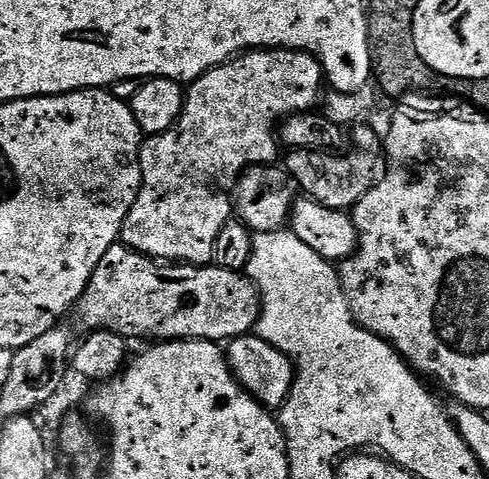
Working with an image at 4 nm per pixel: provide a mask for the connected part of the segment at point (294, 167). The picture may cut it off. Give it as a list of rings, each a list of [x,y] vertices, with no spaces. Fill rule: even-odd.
[[[359,125],[353,131],[352,142],[358,145],[358,150],[352,151],[347,158],[338,158],[342,156],[325,150],[290,150],[287,153],[284,169],[294,177],[294,183],[305,197],[333,210],[350,212],[373,188],[380,177],[380,134],[366,125]]]

